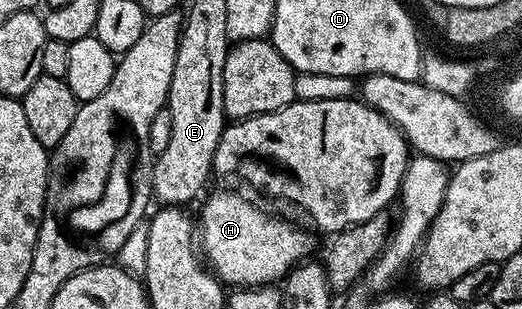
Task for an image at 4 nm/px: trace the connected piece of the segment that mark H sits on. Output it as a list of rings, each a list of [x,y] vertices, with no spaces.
[[[221,190],[211,195],[201,210],[199,250],[208,269],[226,287],[271,286],[280,283],[294,266],[312,255],[309,253],[313,250],[314,235],[305,230],[281,218],[272,218],[257,206],[245,206],[241,194]]]

